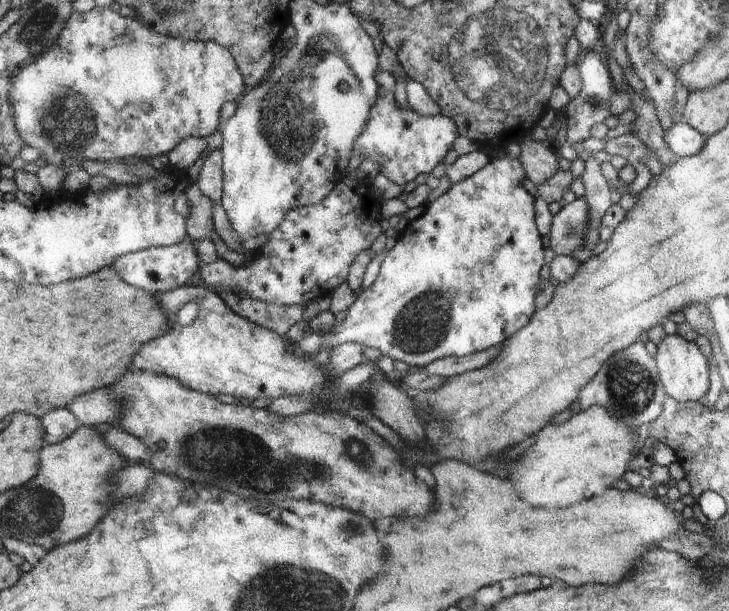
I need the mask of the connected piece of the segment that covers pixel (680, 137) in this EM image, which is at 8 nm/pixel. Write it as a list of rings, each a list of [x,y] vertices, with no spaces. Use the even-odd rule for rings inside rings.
[[[673,122],[670,128],[664,129],[664,142],[678,157],[689,157],[692,154],[698,154],[702,150],[706,138],[708,136],[700,134],[698,130],[685,122]]]

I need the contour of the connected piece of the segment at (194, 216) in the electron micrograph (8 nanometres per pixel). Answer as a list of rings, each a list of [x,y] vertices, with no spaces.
[[[196,182],[190,183],[191,188],[188,191],[189,203],[191,204],[191,214],[187,223],[187,238],[192,242],[198,242],[209,238],[214,232],[212,224],[212,203],[213,201],[200,192]]]

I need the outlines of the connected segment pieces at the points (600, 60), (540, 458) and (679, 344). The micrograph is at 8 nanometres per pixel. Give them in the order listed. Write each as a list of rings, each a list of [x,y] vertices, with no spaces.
[[[600,49],[582,52],[575,60],[575,64],[582,81],[581,91],[565,105],[562,111],[567,119],[566,136],[570,147],[575,142],[588,140],[594,124],[604,123],[604,120],[613,115],[610,98],[617,92]]]
[[[592,405],[588,410],[580,411],[563,424],[547,424],[546,428],[536,436],[536,442],[512,464],[512,476],[505,477],[516,484],[520,497],[526,498],[530,504],[536,504],[536,508],[562,508],[570,504],[578,504],[582,500],[592,498],[594,494],[602,494],[604,488],[608,488],[614,480],[618,480],[626,464],[632,458],[636,438],[628,432],[628,428],[622,428],[616,420],[608,418],[606,408]]]
[[[676,333],[666,335],[655,349],[654,360],[667,396],[682,403],[702,401],[709,391],[708,386],[711,386],[711,370],[702,352],[696,348],[696,343]]]

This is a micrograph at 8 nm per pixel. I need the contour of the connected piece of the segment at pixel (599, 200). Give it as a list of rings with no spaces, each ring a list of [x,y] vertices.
[[[593,156],[585,162],[581,179],[584,183],[586,202],[588,202],[588,232],[584,236],[584,245],[590,249],[598,244],[601,218],[610,208],[610,186],[606,182],[605,171]]]

